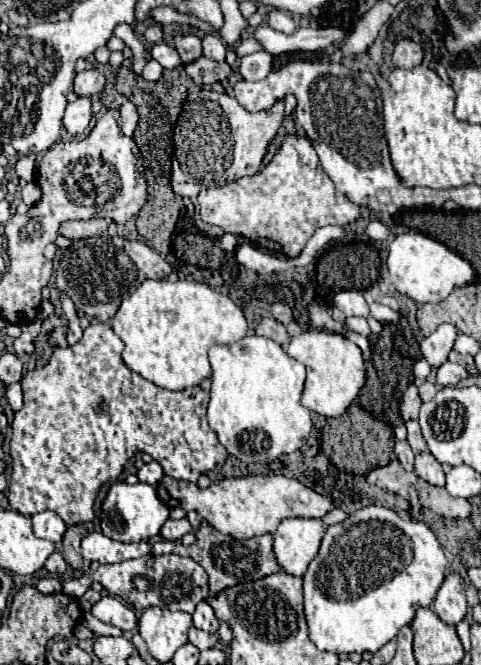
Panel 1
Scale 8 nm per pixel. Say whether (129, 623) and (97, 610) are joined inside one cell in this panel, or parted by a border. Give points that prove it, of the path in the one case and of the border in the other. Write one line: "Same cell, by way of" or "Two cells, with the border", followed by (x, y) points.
Same cell, by way of (125, 625), (117, 614)

